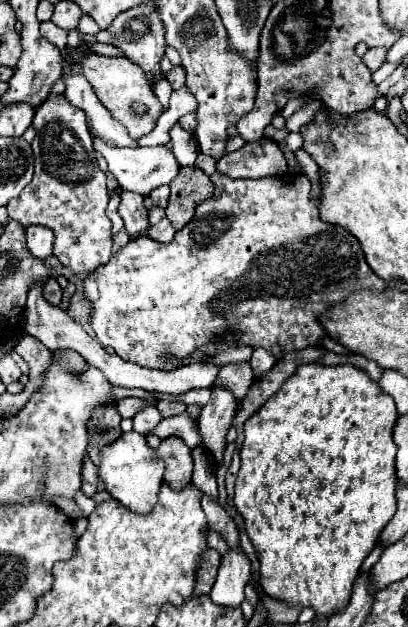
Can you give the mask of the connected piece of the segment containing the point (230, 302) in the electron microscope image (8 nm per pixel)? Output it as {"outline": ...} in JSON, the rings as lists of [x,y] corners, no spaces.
{"outline":[[[213,174],[211,180],[215,184],[215,196],[211,200],[205,200],[203,204],[197,206],[193,220],[185,228],[181,228],[181,230],[175,232],[173,242],[159,244],[159,242],[151,240],[149,236],[133,238],[115,256],[111,256],[111,260],[103,268],[97,268],[93,274],[89,274],[83,280],[83,296],[91,304],[91,312],[89,312],[91,328],[95,330],[97,340],[103,346],[111,346],[123,360],[141,364],[143,368],[171,372],[175,368],[181,368],[185,358],[195,356],[201,346],[209,344],[209,342],[213,342],[213,344],[227,342],[227,340],[235,338],[237,332],[239,332],[239,340],[247,344],[247,346],[255,348],[255,350],[257,348],[265,348],[279,362],[289,352],[303,350],[307,346],[317,346],[317,344],[321,346],[323,338],[327,338],[327,332],[325,332],[325,328],[319,322],[319,316],[323,312],[327,312],[329,308],[341,304],[347,296],[351,296],[351,294],[355,294],[359,290],[377,290],[377,292],[383,292],[389,286],[387,280],[381,280],[367,266],[365,254],[359,248],[359,242],[357,242],[355,236],[351,236],[341,226],[327,224],[327,222],[323,222],[319,218],[317,202],[309,200],[311,182],[309,182],[309,178],[305,174],[287,174],[287,176],[281,176],[281,178],[257,178],[257,180],[231,180],[227,176]]]}

